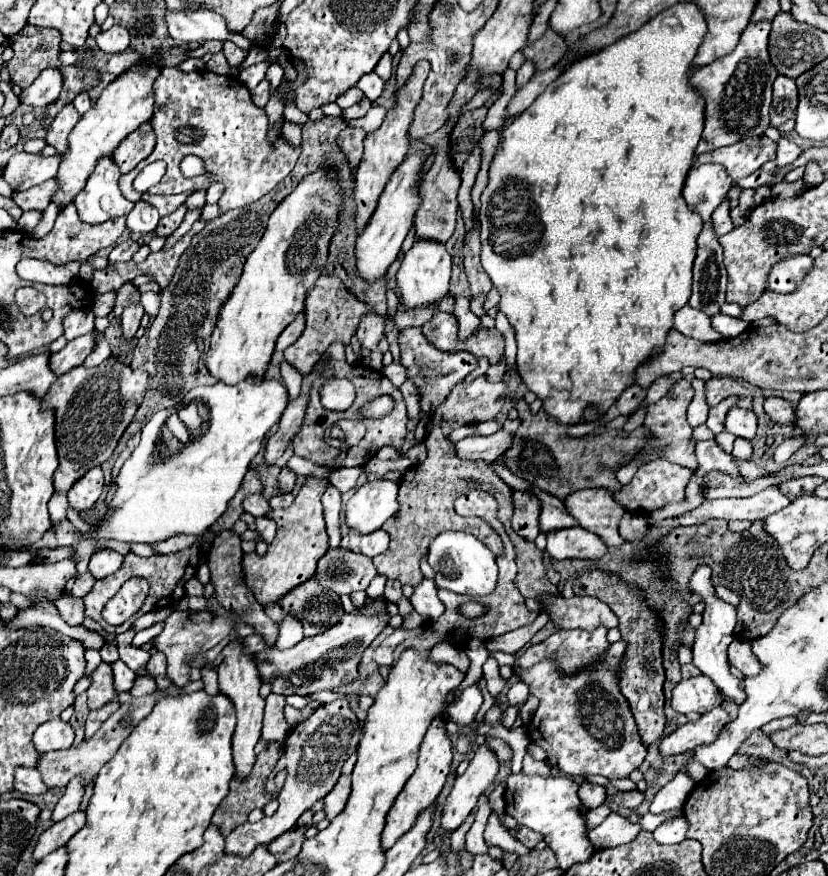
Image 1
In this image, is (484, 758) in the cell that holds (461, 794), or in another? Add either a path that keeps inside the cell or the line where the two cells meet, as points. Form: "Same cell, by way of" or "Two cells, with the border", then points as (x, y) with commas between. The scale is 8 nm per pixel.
Same cell, by way of (478, 777)

